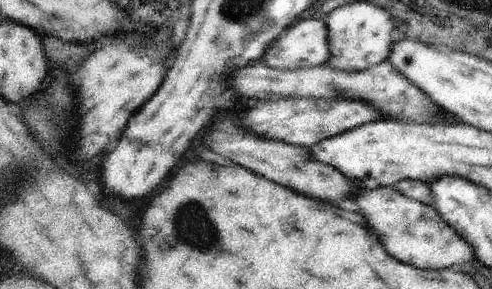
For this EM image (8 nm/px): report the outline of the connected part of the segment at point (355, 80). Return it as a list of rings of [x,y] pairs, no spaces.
[[[388,59],[357,73],[344,73],[338,69],[329,69],[324,65],[307,69],[282,70],[266,67],[258,62],[254,63],[254,66],[236,70],[236,78],[234,78],[234,72],[230,70],[228,88],[236,90],[236,94],[242,98],[246,96],[258,102],[277,101],[282,98],[301,99],[302,97],[328,100],[338,97],[362,99],[373,104],[384,114],[386,120],[456,124],[448,118],[446,110],[442,110],[427,94],[401,75]]]

